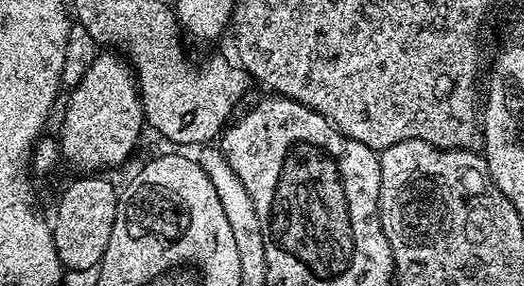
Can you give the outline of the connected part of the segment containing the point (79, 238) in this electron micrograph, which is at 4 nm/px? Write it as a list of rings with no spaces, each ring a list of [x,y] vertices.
[[[81,175],[78,181],[71,182],[57,201],[57,214],[51,217],[55,251],[66,270],[95,268],[107,251],[107,239],[111,239],[111,227],[115,227],[119,193],[101,176],[105,175]]]

